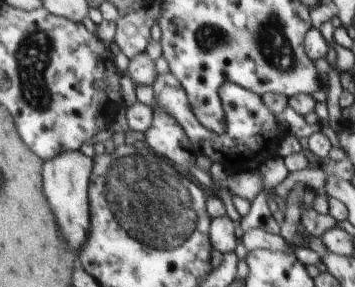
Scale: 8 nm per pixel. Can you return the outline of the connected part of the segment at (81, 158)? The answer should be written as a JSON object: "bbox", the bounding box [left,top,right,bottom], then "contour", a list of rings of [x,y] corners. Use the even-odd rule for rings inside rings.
{"bbox":[43,150,94,249],"contour":[[[80,150],[63,151],[43,161],[44,193],[72,249],[80,249],[80,245],[86,241],[86,233],[90,227],[88,190],[94,165],[93,158],[82,154]]]}

